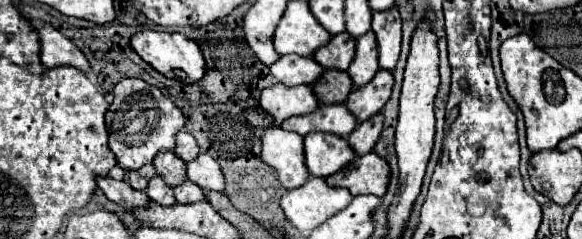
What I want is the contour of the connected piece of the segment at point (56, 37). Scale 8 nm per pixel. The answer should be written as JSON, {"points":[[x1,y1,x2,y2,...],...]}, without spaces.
{"points":[[33,21,33,27,39,35,41,43,41,63,45,67,57,67,57,65,71,65,81,71,89,69,89,63,85,55,75,47,71,39,67,39,61,31,47,23]]}

